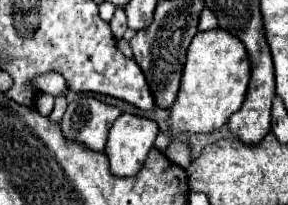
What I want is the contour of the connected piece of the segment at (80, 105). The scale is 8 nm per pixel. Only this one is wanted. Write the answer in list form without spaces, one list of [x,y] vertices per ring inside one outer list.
[[[80,95],[68,103],[60,129],[66,141],[82,143],[90,151],[104,151],[108,131],[118,117],[118,107],[106,105],[92,95]]]

